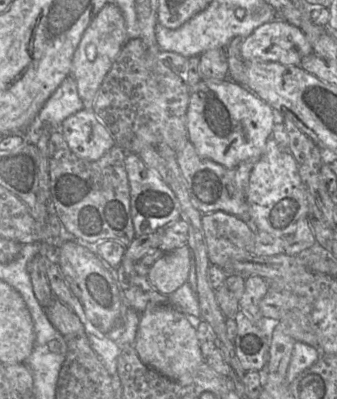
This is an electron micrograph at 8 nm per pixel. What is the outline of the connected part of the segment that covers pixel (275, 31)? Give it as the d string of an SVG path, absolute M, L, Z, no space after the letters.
M282 18L260 25L243 40L240 47L245 62L299 66L301 60L312 53L312 46L304 32Z

